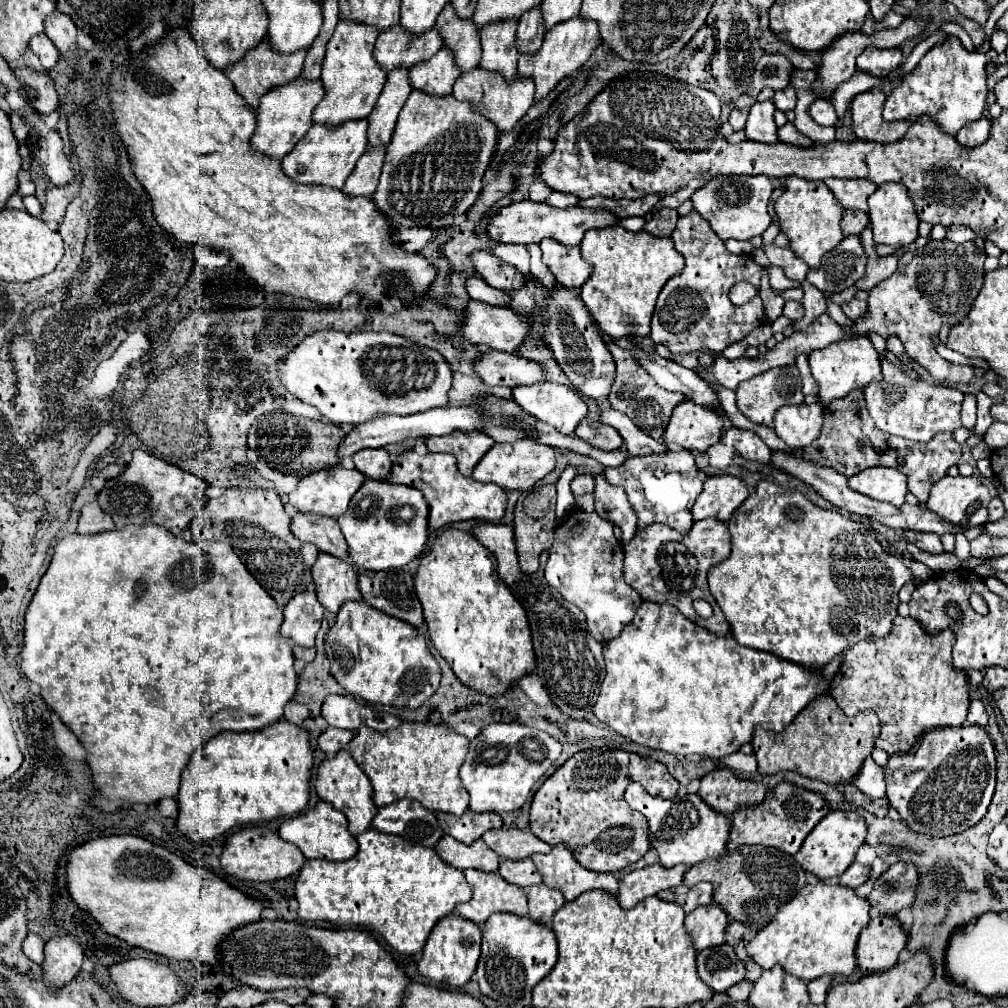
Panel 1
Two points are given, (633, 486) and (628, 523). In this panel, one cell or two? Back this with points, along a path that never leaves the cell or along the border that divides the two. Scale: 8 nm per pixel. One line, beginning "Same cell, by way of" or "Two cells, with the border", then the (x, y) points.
Two cells, with the border (603, 474), (610, 484), (621, 485), (624, 488), (628, 502), (638, 517), (639, 529)

